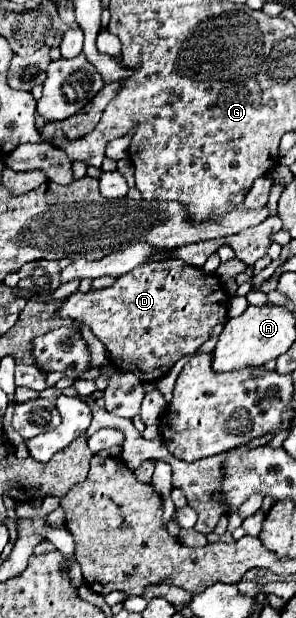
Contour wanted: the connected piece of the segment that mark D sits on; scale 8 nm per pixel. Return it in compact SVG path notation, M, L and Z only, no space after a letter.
M171 258L165 262L153 262L135 268L133 272L119 276L115 284L109 288L93 290L87 294L75 292L61 302L61 306L55 310L53 316L73 318L89 326L91 332L105 344L111 362L119 370L133 372L135 376L141 378L141 382L155 382L161 376L165 376L181 356L193 354L209 338L213 326L225 318L227 308L229 308L229 298L225 306L225 290L215 276L205 274L201 268L189 266L179 258Z

